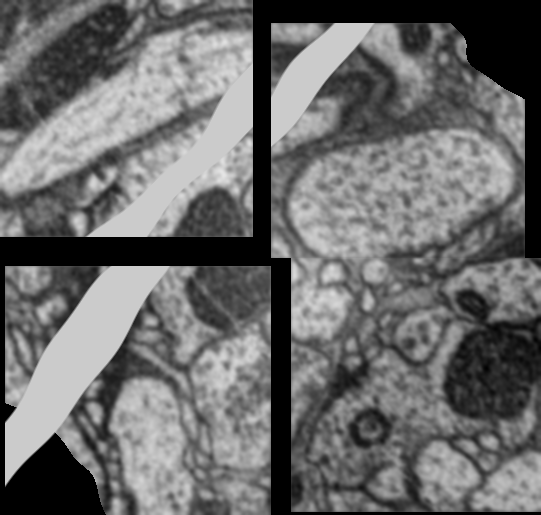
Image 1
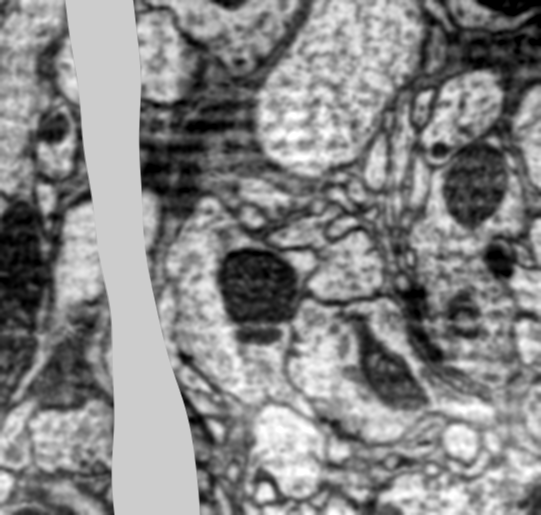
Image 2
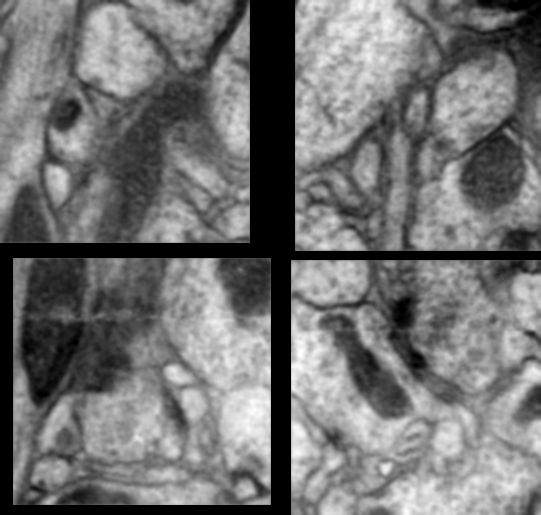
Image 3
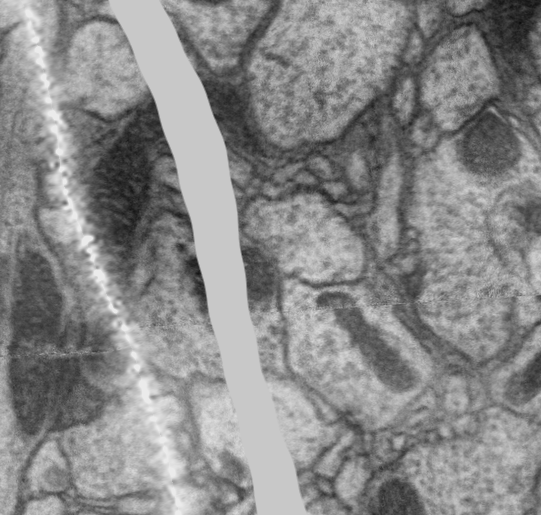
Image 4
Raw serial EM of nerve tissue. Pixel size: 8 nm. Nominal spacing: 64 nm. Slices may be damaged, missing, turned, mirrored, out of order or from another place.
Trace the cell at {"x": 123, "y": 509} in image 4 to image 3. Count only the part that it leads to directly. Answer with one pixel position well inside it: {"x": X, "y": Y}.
{"x": 158, "y": 476}

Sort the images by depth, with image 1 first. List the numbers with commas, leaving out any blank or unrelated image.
1, 2, 3, 4

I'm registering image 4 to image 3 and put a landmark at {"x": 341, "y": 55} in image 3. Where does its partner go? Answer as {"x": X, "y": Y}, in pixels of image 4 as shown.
{"x": 334, "y": 39}

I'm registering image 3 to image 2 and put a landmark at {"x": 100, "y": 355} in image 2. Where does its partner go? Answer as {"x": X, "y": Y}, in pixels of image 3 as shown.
{"x": 144, "y": 339}

